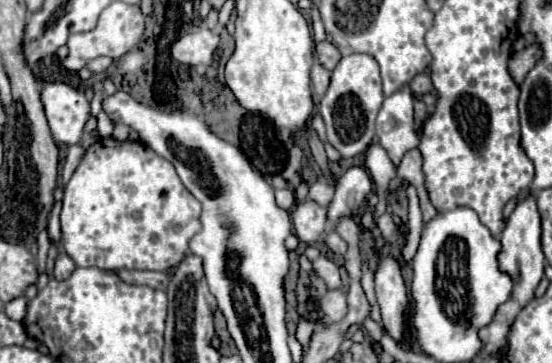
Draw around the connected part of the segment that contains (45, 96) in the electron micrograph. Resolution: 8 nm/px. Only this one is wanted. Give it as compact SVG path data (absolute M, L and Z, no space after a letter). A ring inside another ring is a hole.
M45 83L41 87L41 99L43 99L43 105L45 105L45 115L47 115L47 121L49 121L55 143L63 143L63 145L69 147L69 161L65 163L63 173L61 173L61 181L65 185L71 179L75 167L79 165L79 161L81 161L81 157L85 153L85 149L79 145L79 141L83 137L85 123L87 123L87 119L91 115L89 101L87 101L85 95L81 95L77 89L65 85L65 83Z

